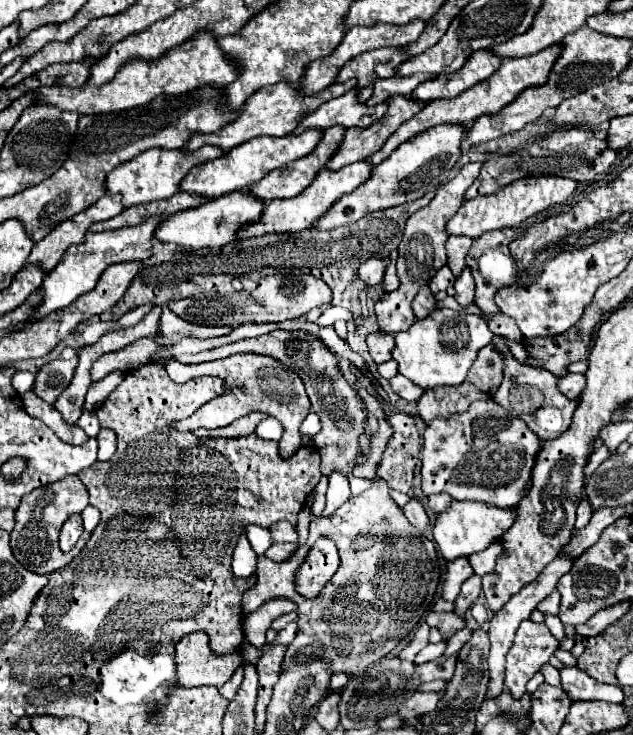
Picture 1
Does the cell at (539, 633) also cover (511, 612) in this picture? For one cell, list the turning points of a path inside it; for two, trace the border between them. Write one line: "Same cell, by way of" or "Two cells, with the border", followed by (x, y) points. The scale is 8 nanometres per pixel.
Two cells, with the border (505, 688), (504, 679), (506, 657), (508, 656), (509, 650), (512, 648), (519, 626), (525, 620), (530, 619)

